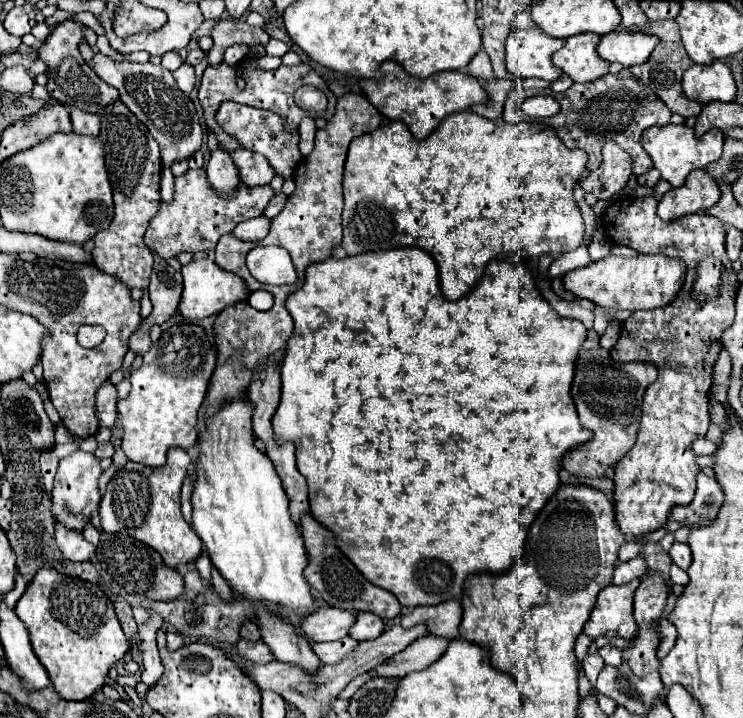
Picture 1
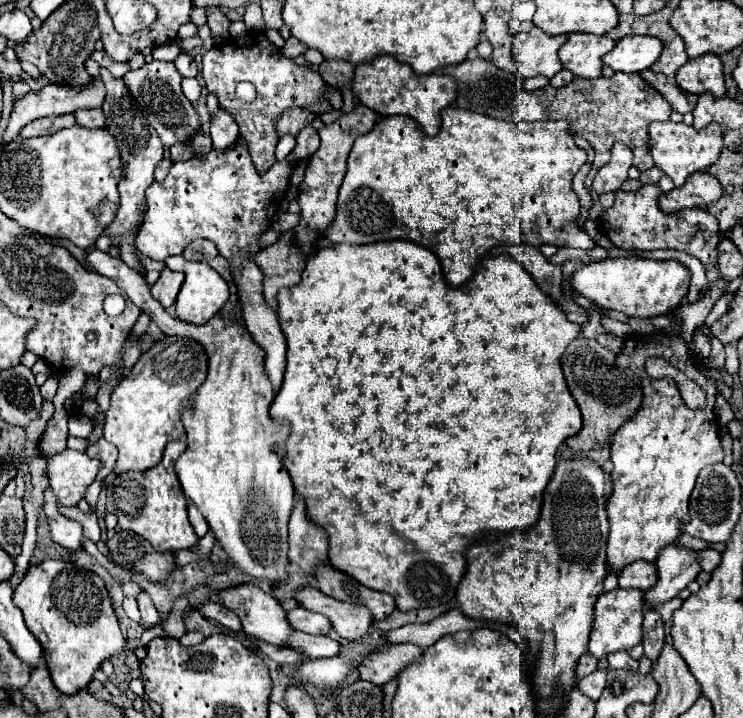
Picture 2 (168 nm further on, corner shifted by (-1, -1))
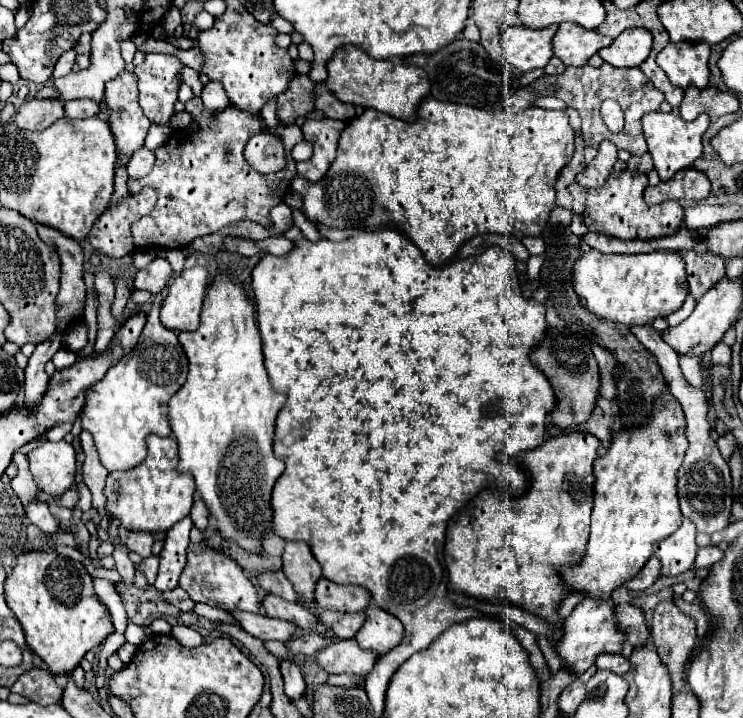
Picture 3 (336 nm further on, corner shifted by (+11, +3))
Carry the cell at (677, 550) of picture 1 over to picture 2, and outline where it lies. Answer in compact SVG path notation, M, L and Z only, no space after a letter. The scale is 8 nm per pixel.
M700 550L698 554L696 554L696 562L700 564L700 568L704 570L704 572L712 572L716 566L718 566L718 562L720 562L720 552L716 552L716 550Z

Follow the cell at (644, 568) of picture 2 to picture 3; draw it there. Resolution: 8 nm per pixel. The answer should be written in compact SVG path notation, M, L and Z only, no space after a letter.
M652 556L646 564L644 570L640 570L640 574L636 574L636 578L632 578L632 582L628 582L628 590L646 590L648 586L652 586L658 578L660 578L660 558Z

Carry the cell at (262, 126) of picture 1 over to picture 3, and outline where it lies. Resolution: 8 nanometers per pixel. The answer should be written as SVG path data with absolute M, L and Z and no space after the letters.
M296 74L286 92L278 94L278 120L290 124L298 116L306 116L314 108L314 82L308 76Z

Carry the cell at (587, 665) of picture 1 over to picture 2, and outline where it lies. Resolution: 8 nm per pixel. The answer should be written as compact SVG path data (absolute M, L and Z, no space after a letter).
M600 668L594 670L592 674L588 674L582 680L578 680L576 686L584 696L588 696L592 700L598 700L602 690L604 690L604 686L606 686L606 670L600 670Z

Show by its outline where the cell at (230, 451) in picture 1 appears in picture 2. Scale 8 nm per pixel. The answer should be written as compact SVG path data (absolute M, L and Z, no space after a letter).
M86 250L86 262L88 262L88 266L94 268L98 274L102 274L102 276L106 276L106 278L112 278L112 280L118 284L118 288L122 288L122 290L126 292L126 296L128 296L142 312L146 312L146 314L152 318L152 322L156 322L158 328L160 328L164 334L168 334L168 336L188 336L188 338L194 338L196 342L200 342L200 344L204 346L204 350L206 350L206 354L208 354L208 376L206 376L204 384L202 384L202 386L192 394L192 398L186 402L186 410L182 412L182 422L184 422L186 436L188 436L188 448L186 448L186 452L184 452L184 454L178 458L178 462L176 462L176 474L178 474L178 478L180 478L180 484L182 484L182 490L184 490L186 498L188 498L190 502L194 502L196 508L202 512L202 516L206 518L206 522L208 522L208 526L210 526L210 532L214 532L216 540L220 542L220 546L224 548L224 552L228 554L228 558L232 560L232 564L234 564L240 572L244 572L244 574L248 574L248 576L270 578L272 582L288 582L288 556L286 556L286 554L288 554L288 520L290 520L290 512L292 512L292 506L294 506L294 500L296 500L296 492L294 492L292 480L290 480L290 476L288 476L288 472L284 470L284 464L282 464L284 440L286 440L286 436L288 436L288 424L274 422L274 420L270 418L270 414L268 414L268 408L270 408L270 404L272 404L272 400L274 400L274 394L272 394L272 386L270 386L268 378L264 378L264 354L260 354L260 348L252 342L252 336L248 334L248 330L244 328L244 324L238 322L238 320L234 320L234 318L214 316L210 322L206 322L206 324L202 324L202 326L188 324L188 322L182 322L182 320L178 320L178 318L172 318L172 316L160 306L160 302L156 302L156 300L152 298L150 286L146 284L144 276L138 274L136 270L132 270L130 266L126 266L120 258L114 258L114 256L110 256L110 254L106 254L106 252L100 252L100 250Z

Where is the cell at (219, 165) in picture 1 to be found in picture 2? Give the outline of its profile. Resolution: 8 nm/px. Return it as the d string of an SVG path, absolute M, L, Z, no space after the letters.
M220 108L218 114L212 118L210 136L212 136L212 148L218 152L224 152L238 142L238 126L236 122L232 122L232 116L226 110Z

